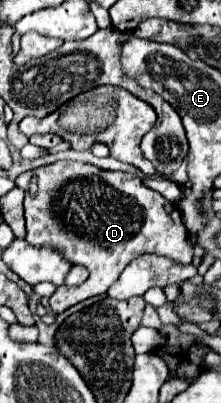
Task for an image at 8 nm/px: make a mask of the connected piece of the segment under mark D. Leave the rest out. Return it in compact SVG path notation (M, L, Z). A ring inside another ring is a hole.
M60 160L60 162L48 164L48 166L36 168L36 170L22 172L16 178L16 186L20 186L22 190L28 190L28 180L34 174L40 178L40 184L38 184L36 196L30 196L26 192L26 198L24 198L26 242L32 246L52 246L54 250L64 254L64 258L68 258L68 262L80 264L80 266L88 268L88 272L90 272L88 280L80 288L62 288L62 286L56 288L56 292L50 296L50 310L54 314L60 314L66 308L70 308L86 298L104 294L118 280L122 270L140 254L158 254L158 256L170 258L178 264L192 262L192 246L186 244L188 232L184 230L180 210L172 202L168 202L162 194L142 186L142 180L138 176L126 174L126 172L102 170L92 164Z

